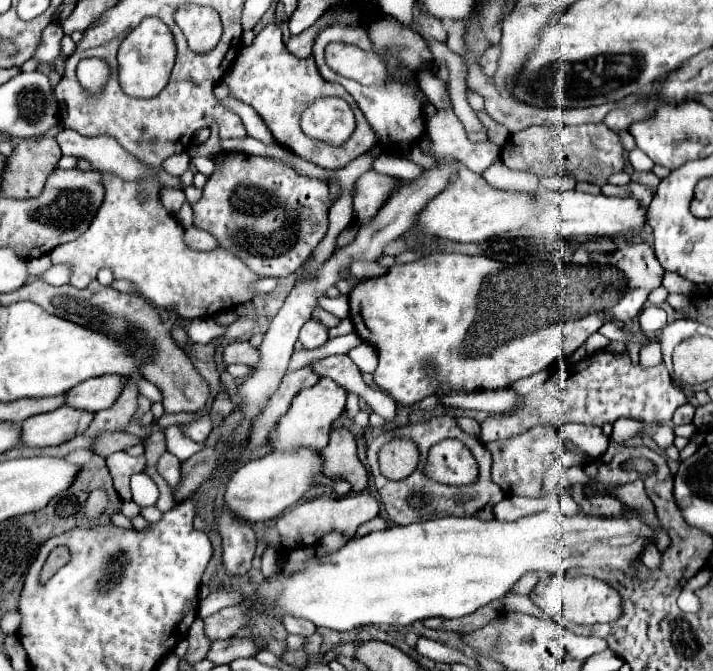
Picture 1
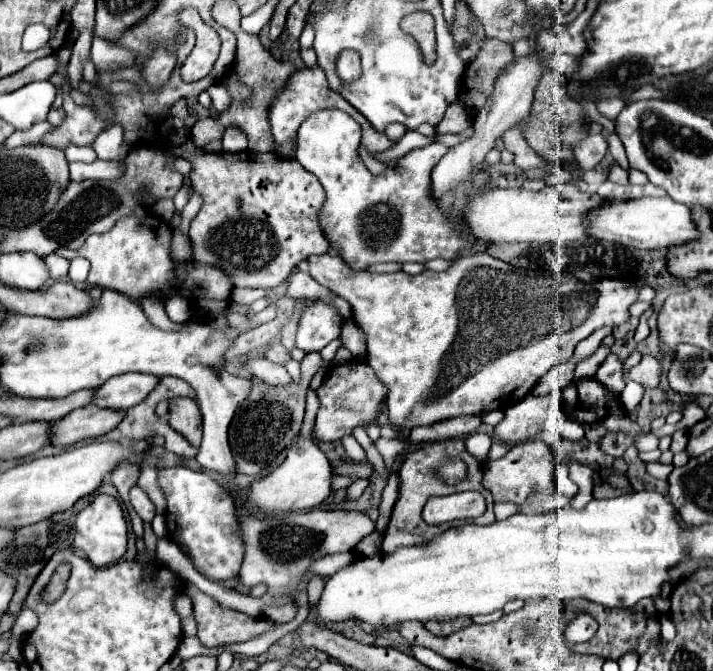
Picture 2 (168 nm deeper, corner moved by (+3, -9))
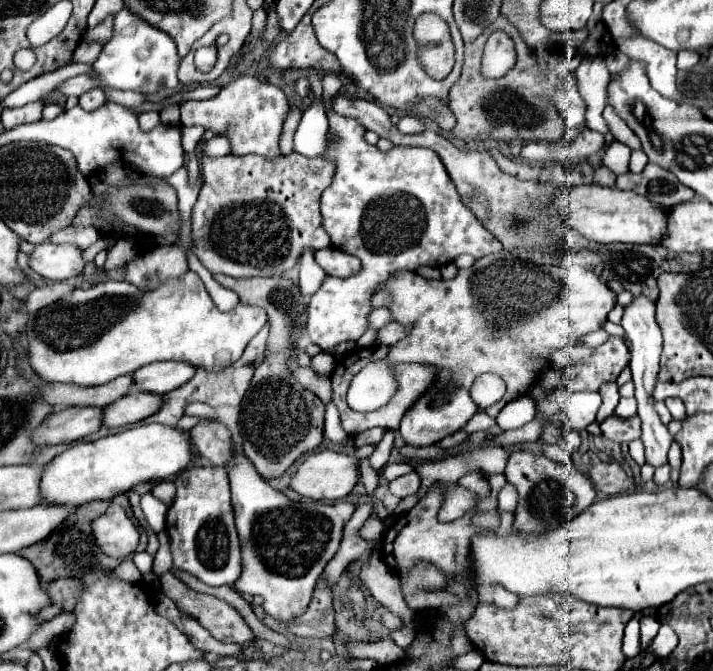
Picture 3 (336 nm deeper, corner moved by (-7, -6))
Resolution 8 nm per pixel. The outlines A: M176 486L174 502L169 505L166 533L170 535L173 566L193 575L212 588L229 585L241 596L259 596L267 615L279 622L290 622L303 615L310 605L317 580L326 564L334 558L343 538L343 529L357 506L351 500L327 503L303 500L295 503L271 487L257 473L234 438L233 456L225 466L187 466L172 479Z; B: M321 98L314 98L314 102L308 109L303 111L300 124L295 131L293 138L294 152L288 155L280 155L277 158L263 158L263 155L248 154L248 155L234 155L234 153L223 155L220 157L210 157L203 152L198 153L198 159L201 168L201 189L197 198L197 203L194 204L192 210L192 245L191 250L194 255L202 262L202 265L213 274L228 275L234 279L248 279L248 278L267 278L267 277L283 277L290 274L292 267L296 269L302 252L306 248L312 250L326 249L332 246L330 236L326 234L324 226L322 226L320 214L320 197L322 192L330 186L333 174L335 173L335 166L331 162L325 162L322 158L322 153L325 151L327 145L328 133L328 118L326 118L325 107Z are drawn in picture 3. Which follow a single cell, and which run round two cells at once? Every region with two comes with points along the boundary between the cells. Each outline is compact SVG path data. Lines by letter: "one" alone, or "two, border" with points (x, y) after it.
A: two, border (225, 466), (230, 488), (234, 525), (238, 535), (241, 554), (241, 573), (233, 585)
B: two, border (294, 152), (308, 157), (321, 156)

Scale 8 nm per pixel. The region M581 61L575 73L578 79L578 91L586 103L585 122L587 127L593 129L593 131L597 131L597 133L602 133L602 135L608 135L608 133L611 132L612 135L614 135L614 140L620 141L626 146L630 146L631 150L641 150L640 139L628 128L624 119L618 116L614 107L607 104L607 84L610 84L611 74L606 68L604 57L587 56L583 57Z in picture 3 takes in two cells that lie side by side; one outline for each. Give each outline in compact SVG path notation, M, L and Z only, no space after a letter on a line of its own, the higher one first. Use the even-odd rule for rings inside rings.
M587 56L581 61L575 73L578 91L586 103L585 122L589 129L608 135L610 126L603 112L607 107L607 84L610 84L611 74L604 57Z
M607 104L604 108L604 119L606 119L610 126L610 131L614 135L614 140L624 143L626 146L630 146L631 150L641 150L640 139L636 137L636 134L628 128L626 122L622 117L618 116L618 113L614 110L614 107Z

